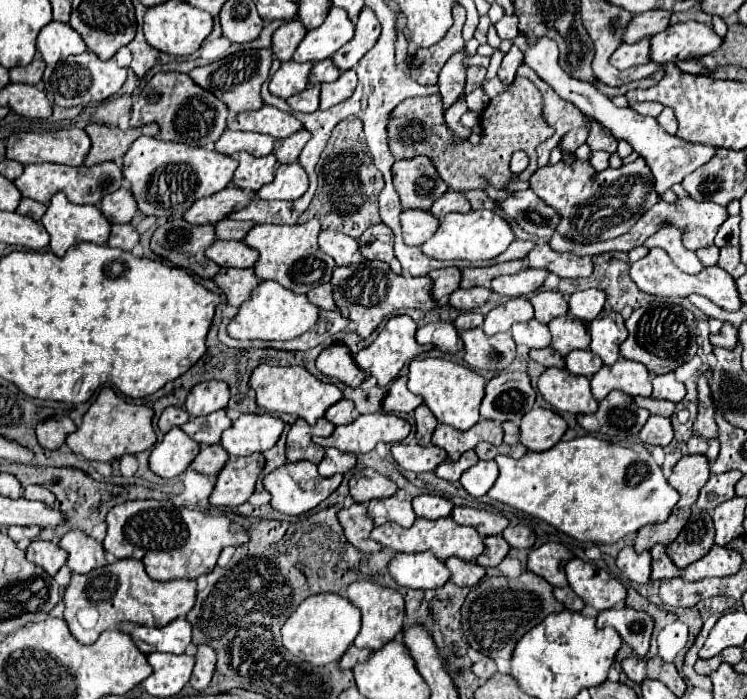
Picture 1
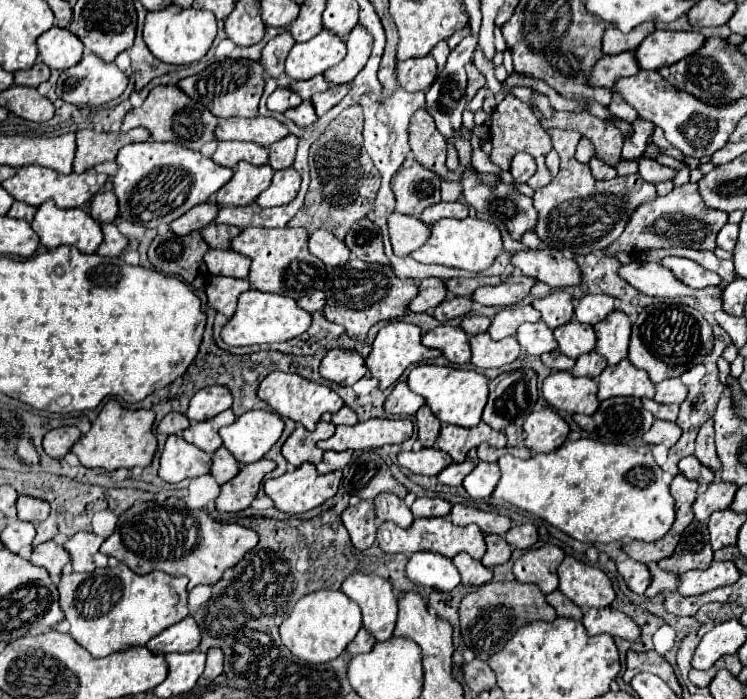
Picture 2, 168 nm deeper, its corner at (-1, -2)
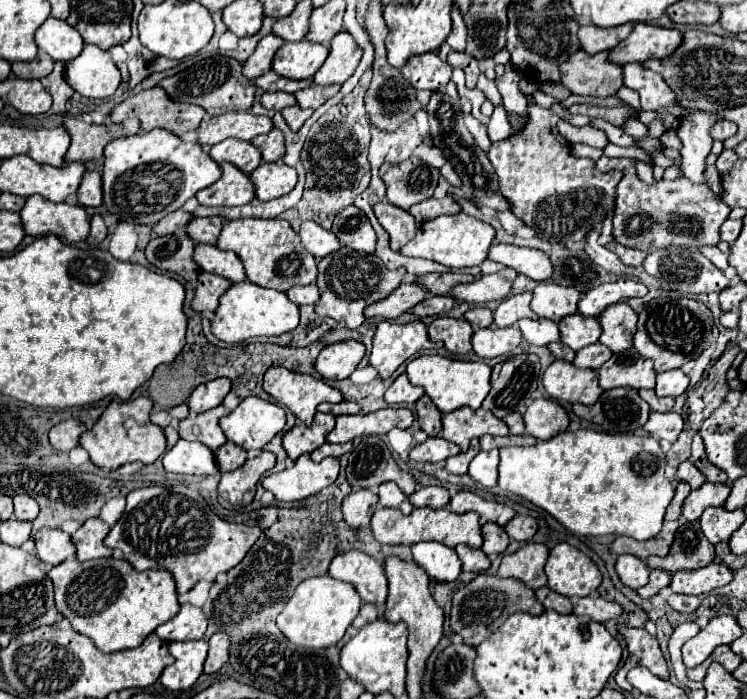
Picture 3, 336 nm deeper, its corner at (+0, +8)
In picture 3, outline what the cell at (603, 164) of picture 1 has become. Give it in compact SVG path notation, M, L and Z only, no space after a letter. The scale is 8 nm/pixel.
M603 155L597 161L597 169L625 169L625 177L616 189L615 198L613 237L617 243L649 253L671 245L695 249L719 243L719 227L729 217L731 209L707 185L695 185L683 175L673 181L661 179L647 185L637 177L633 159L609 159Z

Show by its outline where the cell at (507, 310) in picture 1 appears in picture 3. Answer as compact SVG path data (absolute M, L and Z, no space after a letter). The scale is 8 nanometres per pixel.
M519 293L519 295L507 297L505 301L501 301L501 305L497 307L497 311L493 313L495 325L497 327L511 327L519 319L523 319L523 317L535 319L537 315L529 307L529 303L531 303L531 293Z

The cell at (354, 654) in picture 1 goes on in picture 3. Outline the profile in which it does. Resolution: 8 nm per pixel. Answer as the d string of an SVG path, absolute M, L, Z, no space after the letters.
M363 605L361 611L359 611L359 615L353 621L353 627L355 629L361 629L363 625L373 623L373 621L377 621L377 607L375 605Z

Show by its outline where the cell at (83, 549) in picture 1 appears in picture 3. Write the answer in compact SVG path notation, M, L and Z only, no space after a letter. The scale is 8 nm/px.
M87 519L73 535L73 545L77 549L79 561L89 561L97 557L111 557L111 549L103 545L105 535L109 533L109 525L101 519Z

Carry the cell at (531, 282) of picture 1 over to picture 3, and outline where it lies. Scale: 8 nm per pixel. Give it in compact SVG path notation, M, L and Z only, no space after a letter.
M503 269L493 275L483 275L473 283L457 285L451 289L451 297L463 299L467 303L487 303L495 299L503 299L509 295L517 273L515 269Z

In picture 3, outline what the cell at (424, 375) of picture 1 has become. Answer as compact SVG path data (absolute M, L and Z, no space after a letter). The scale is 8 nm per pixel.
M431 355L431 357L417 357L407 365L407 377L413 385L419 385L425 389L425 393L431 397L431 401L437 405L441 413L449 413L461 407L471 407L479 409L483 399L487 397L491 385L491 367L481 363L481 361L459 361L459 359L449 359L441 355Z

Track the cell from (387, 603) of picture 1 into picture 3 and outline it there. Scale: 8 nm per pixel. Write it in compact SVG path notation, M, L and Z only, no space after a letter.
M349 551L343 555L337 555L331 561L329 575L351 583L363 603L377 605L379 611L385 611L385 601L387 601L387 577L383 571L383 565L377 563L373 557L361 553L361 551Z

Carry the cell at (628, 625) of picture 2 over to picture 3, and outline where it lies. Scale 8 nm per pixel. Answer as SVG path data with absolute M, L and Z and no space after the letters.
M581 597L575 601L575 615L587 615L597 623L605 623L609 619L619 619L623 615L623 609L615 601L607 601L603 597Z

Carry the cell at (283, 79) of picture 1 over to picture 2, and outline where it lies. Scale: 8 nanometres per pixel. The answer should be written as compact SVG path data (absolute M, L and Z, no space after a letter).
M286 87L276 89L276 91L268 97L268 109L270 109L270 111L276 111L276 113L284 113L284 111L288 111L288 109L294 109L294 107L298 107L300 103L302 103L302 99L300 99L294 91L290 91L290 89L286 89Z

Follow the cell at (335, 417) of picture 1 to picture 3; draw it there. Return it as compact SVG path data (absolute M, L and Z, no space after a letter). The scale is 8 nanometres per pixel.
M341 401L337 405L331 407L330 413L333 413L335 416L339 415L353 415L361 411L361 407L357 403L351 403L351 401Z

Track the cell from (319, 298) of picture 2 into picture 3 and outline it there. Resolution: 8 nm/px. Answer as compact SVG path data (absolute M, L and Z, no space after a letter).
M315 283L299 285L299 287L291 287L287 291L287 297L297 305L315 305L319 301L319 289Z

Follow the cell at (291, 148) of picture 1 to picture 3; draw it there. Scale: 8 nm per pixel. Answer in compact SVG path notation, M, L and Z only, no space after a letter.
M271 129L267 135L259 135L255 139L251 139L253 145L259 147L263 161L271 163L271 161L281 161L283 159L283 131L281 129Z

